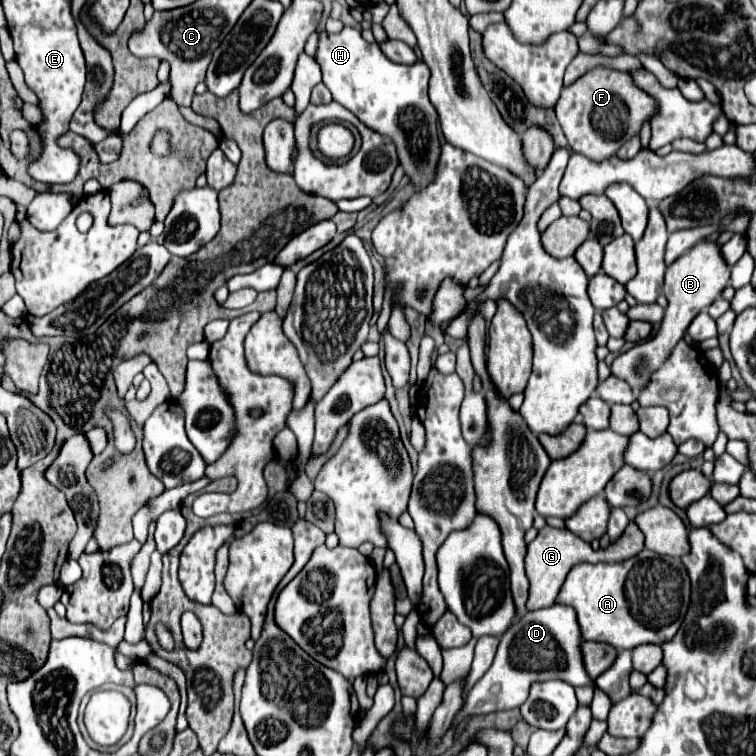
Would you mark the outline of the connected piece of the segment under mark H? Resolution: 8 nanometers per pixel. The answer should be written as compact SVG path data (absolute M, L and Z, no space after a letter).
M350 26L340 34L322 32L316 60L322 68L322 82L330 90L332 100L350 110L368 128L394 142L398 162L404 168L408 182L416 190L432 184L440 158L440 138L438 112L428 98L428 66L422 60L412 66L394 64L376 42L366 42L360 30Z

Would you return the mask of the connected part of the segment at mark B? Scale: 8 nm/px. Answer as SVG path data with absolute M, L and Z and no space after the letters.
M704 238L696 246L692 246L688 252L684 252L678 260L674 260L666 268L664 294L668 298L668 308L666 308L666 316L662 320L660 330L648 342L636 344L628 352L618 354L614 358L614 362L610 364L612 374L618 376L620 380L628 382L634 388L634 392L638 394L640 388L650 378L650 372L660 368L662 360L666 360L666 356L670 354L670 348L684 336L684 332L686 332L688 324L694 320L694 316L702 308L708 308L722 294L722 290L728 286L728 282L730 282L730 266L724 260L722 246L716 240L706 240Z

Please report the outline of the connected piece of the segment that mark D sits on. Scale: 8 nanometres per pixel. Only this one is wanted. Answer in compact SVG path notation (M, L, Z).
M554 604L548 608L526 612L512 622L512 626L500 638L494 664L470 690L466 706L456 716L452 728L456 728L456 724L468 714L478 716L496 710L520 708L528 698L534 682L544 682L552 678L564 680L574 688L594 686L582 660L582 634L578 628L576 612L572 606L566 604Z

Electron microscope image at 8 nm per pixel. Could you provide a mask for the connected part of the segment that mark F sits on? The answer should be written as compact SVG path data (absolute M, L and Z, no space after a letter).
M612 68L586 72L574 84L566 86L556 102L556 116L568 138L568 146L596 162L614 156L630 136L640 132L642 122L652 116L654 110L654 100L632 84L630 74Z

